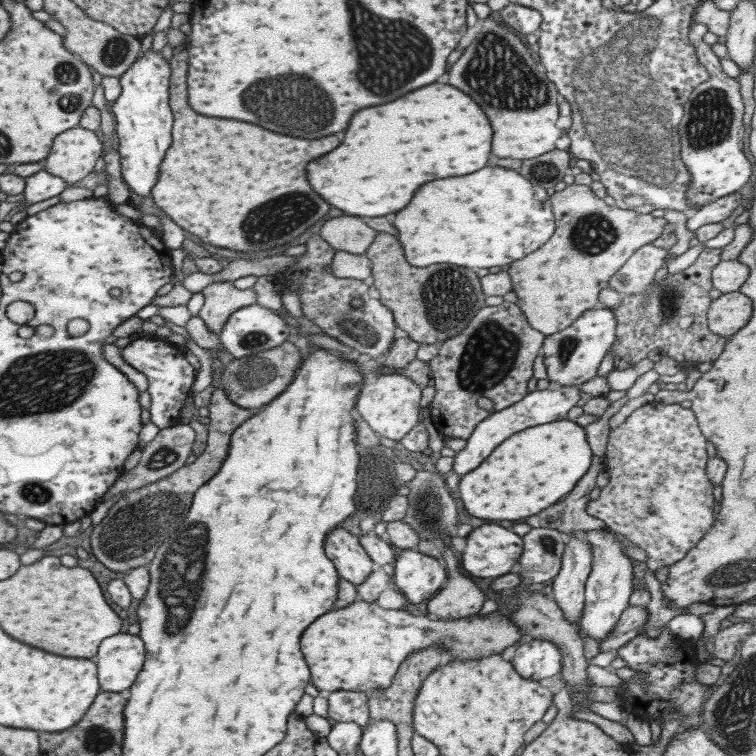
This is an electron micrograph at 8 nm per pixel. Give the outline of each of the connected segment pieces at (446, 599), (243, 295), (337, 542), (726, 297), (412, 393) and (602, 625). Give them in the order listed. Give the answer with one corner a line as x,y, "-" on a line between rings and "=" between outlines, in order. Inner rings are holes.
442,544
441,557
446,562
446,583
427,602
428,616
439,620
461,619
477,615
486,600
481,589
459,573
457,560
448,544
=
231,281
212,282
200,290
204,296
204,303
197,316
215,336
218,336
224,322
232,312
242,306
256,303
252,288
239,290
231,283
=
338,526
327,534
323,550
333,563
338,578
355,587
361,584
374,568
373,562
358,543
358,538
=
738,290
720,294
708,306
708,329
713,334
728,338
747,324
751,311
751,301
=
399,370
389,374
381,371
373,383
362,385
360,388
354,402
355,410
359,418
365,421
379,437
399,441
419,422
420,390
420,386
417,386
=
606,528
585,532
585,541
587,541
590,548
591,568
584,582
583,610
578,626
581,630
585,630
587,636
594,638
600,643
610,633
610,630
614,628
619,615
629,606
628,600
631,597
631,593
633,593
632,560
623,552
619,540

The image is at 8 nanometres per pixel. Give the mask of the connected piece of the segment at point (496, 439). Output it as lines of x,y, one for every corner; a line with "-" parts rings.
551,383
546,389
527,392
523,398
519,399
519,402
514,402
507,408
502,408
487,415
487,418
478,422
475,428
472,428
471,434
466,438
465,446
455,453
452,470
459,478
465,477
475,466
481,464
481,460
485,460
485,456
491,454
491,450
497,444
501,444
511,434
530,426
539,426
548,422
567,419
567,412
579,400
581,390
581,387
577,385
561,386

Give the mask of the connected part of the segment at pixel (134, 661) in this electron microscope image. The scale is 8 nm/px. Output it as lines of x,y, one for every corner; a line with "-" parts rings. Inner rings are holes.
112,634
104,638
95,654
98,688
119,693
129,688
144,663
144,644
137,635

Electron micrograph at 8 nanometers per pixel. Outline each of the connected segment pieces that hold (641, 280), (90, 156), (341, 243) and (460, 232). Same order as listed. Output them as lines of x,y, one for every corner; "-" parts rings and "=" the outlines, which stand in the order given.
651,243
639,247
620,269
609,277
609,288
613,288
621,296
641,295
655,278
655,272
665,265
663,259
667,252
667,249
653,246
=
77,126
54,138
42,167
45,172
66,182
67,186
73,185
93,171
101,152
101,142
94,132
=
345,214
326,220
319,236
335,251
365,254
377,231
367,228
364,220
=
485,166
473,174
419,186
411,202
395,214
393,226
411,266
445,262
478,271
511,264
538,250
554,232
554,216
543,187
535,186
517,170

